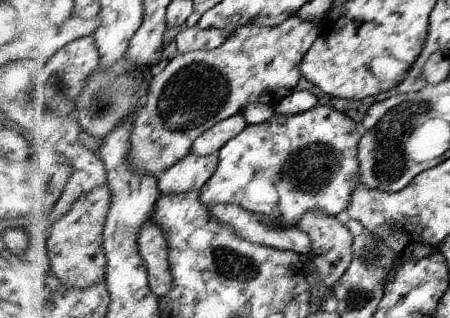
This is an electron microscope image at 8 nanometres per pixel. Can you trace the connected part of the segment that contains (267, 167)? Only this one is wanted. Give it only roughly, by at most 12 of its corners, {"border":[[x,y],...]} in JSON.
{"border":[[327,105],[249,124],[203,187],[297,226],[341,218],[361,125]]}

